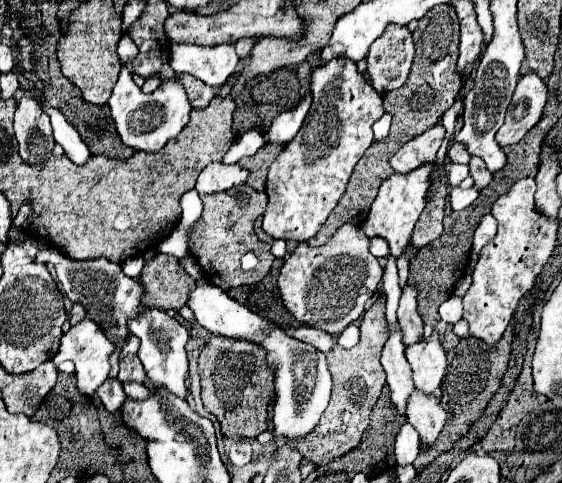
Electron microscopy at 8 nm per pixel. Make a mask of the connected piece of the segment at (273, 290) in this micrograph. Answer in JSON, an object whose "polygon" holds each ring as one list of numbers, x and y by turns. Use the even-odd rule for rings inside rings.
{"polygon":[[277,259,273,263,273,269,271,269,267,279,263,279,257,285,229,289,227,295,231,299,239,301,241,305,245,305,249,311,253,311,253,313,257,313,257,315,281,325,281,327,295,327,301,323,295,321,287,313,287,309,283,309,283,301,281,301,279,291,277,291,277,275,279,275,281,265,283,265,283,259],[291,323,295,323,295,325,291,325]]}

